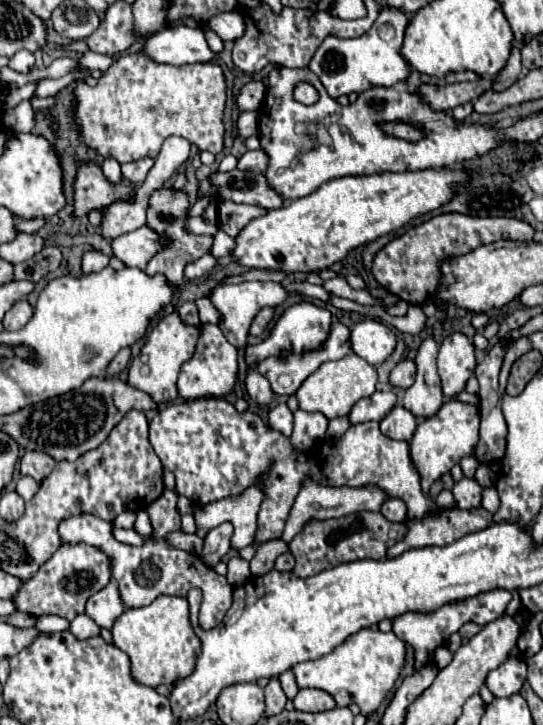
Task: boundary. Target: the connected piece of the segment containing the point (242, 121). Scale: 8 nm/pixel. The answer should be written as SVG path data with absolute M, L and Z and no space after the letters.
M242 112L238 116L238 136L248 138L258 132L258 116L256 112Z

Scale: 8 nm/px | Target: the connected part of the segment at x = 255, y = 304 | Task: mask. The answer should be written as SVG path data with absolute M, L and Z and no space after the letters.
M240 282L240 284L224 284L224 286L218 286L210 300L212 304L224 314L224 322L220 324L222 332L226 334L226 340L236 346L236 348L242 348L246 344L246 338L248 338L248 328L254 320L254 316L258 314L260 308L264 306L278 306L282 304L284 300L288 298L288 292L286 288L280 284L280 282Z

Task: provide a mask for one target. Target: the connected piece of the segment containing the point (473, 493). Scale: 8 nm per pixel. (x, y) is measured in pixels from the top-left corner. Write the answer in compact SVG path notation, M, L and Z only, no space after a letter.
M462 478L460 482L454 484L452 492L454 492L458 508L464 508L464 510L468 510L468 508L480 508L480 504L482 504L482 492L484 492L484 488L476 480Z

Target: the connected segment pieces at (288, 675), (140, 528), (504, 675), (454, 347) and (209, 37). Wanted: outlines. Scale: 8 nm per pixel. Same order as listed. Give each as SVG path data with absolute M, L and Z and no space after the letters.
M286 670L284 674L280 674L280 676L278 676L278 680L282 682L282 688L284 688L286 696L288 696L288 698L294 698L294 696L296 696L296 692L298 692L298 686L296 686L296 680L294 680L292 670Z
M140 510L140 512L136 514L134 530L136 530L136 532L140 532L140 534L150 534L150 518L148 518L146 510Z
M510 654L498 668L494 668L488 678L486 686L490 692L498 698L502 696L512 696L520 692L522 684L526 680L526 662L518 654Z
M460 332L446 336L438 352L438 374L442 378L442 392L446 396L460 394L466 380L474 374L476 356L474 344Z
M204 30L204 34L206 34L206 42L208 42L210 50L212 50L214 54L220 54L220 52L222 52L222 48L224 48L222 38L220 38L218 34L214 34L212 30Z

